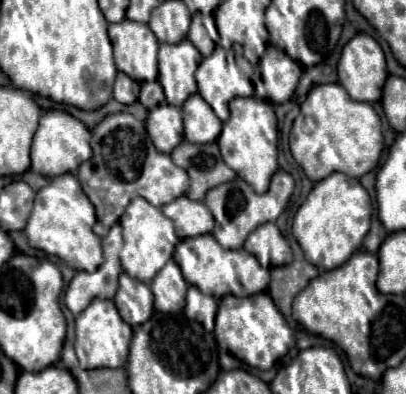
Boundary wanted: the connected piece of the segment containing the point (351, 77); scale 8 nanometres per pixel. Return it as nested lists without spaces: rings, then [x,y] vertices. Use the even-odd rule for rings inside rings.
[[[367,33],[355,35],[345,47],[337,63],[339,83],[351,99],[375,103],[381,99],[381,87],[387,79],[385,55],[381,45]]]

